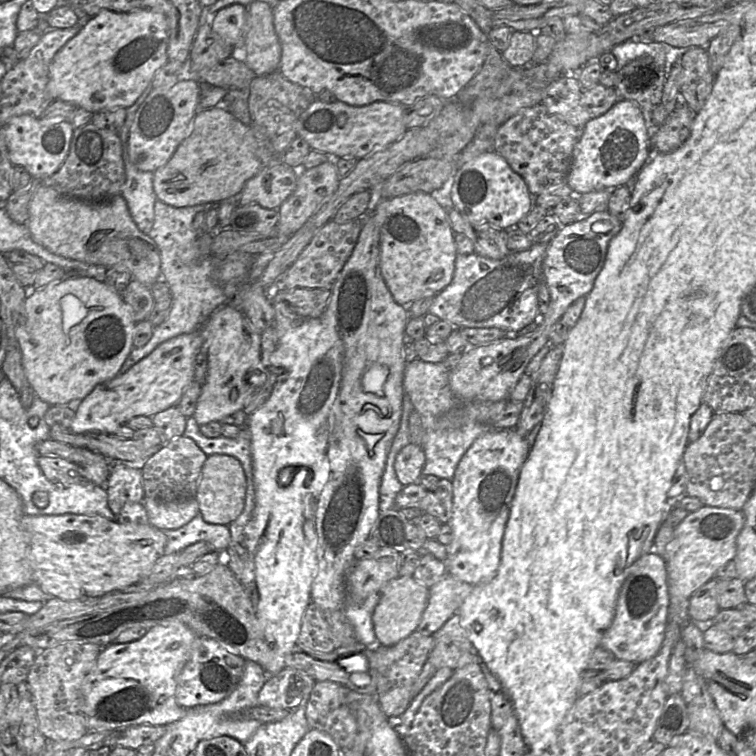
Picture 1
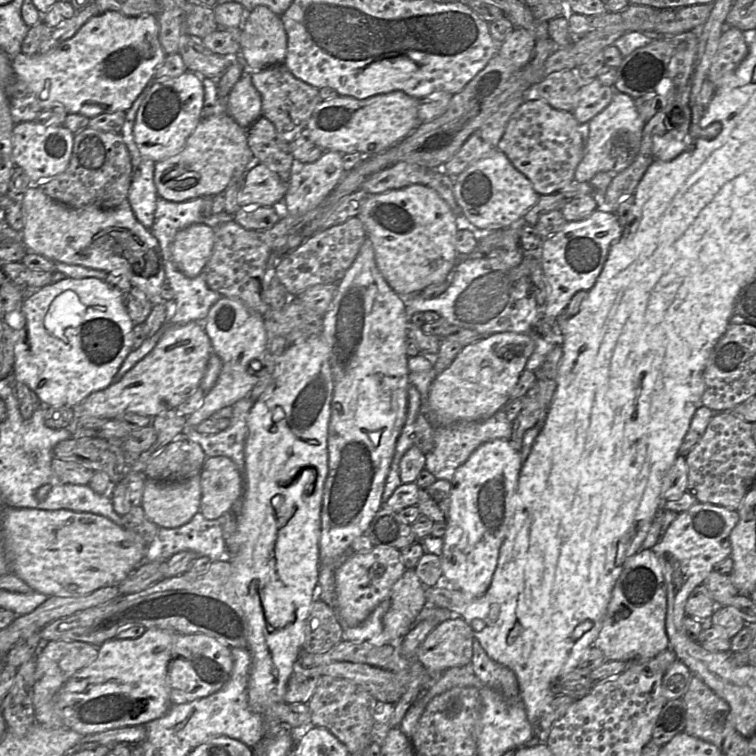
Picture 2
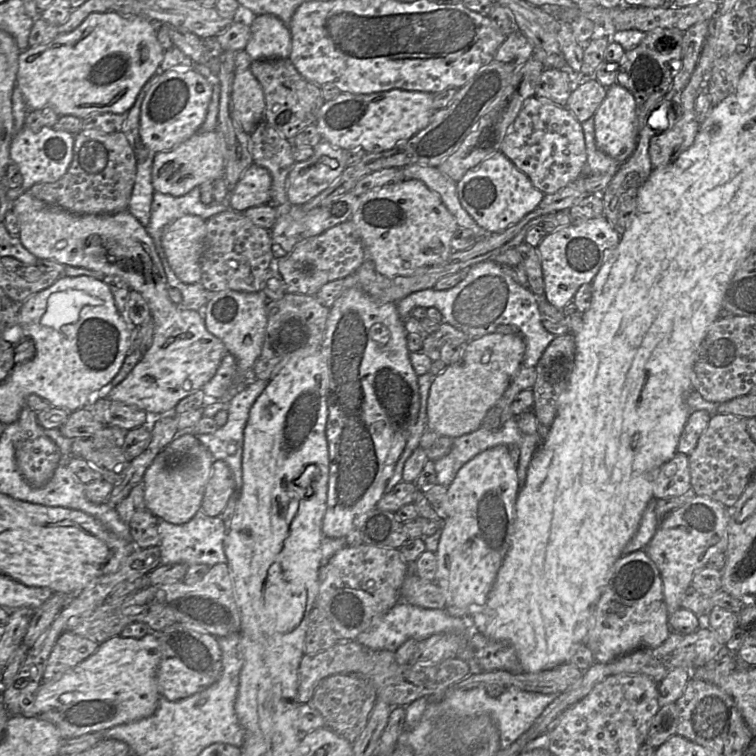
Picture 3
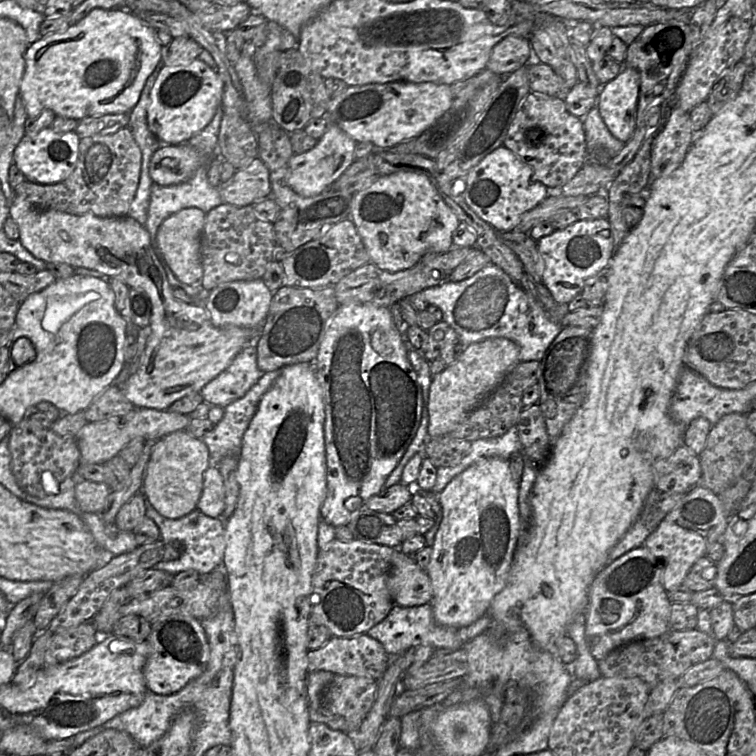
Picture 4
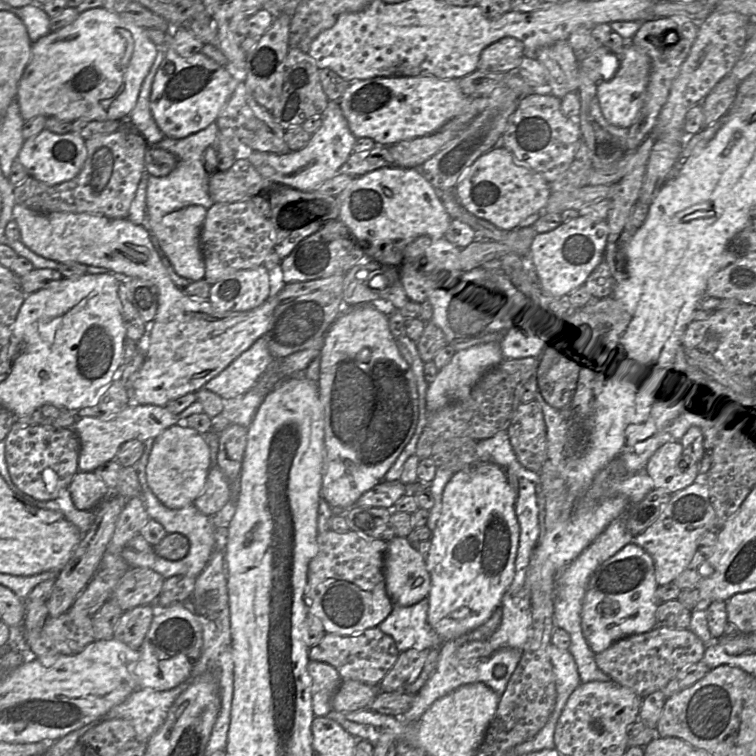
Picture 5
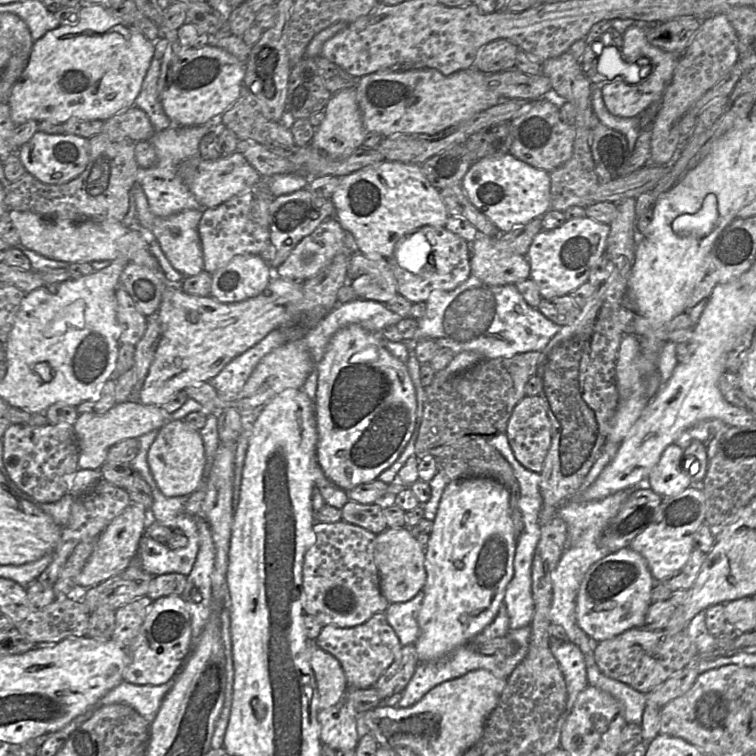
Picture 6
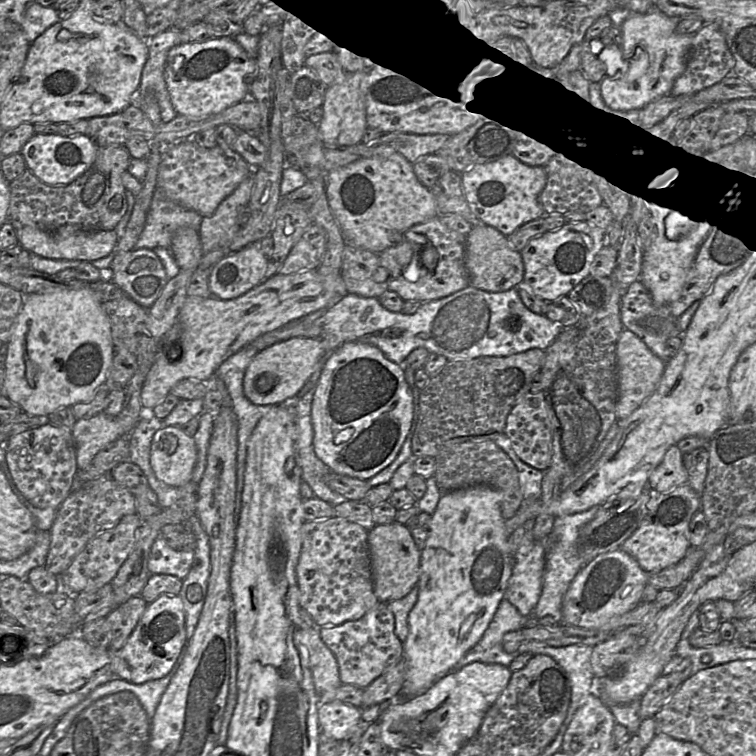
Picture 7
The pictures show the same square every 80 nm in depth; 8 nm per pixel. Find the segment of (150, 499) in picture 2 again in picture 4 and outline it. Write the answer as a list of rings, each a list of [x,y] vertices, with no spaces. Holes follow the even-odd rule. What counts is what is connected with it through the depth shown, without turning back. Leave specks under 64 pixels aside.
[[[187,430],[171,432],[155,441],[145,469],[142,493],[162,516],[181,518],[197,508],[204,474],[209,466],[209,449],[201,438],[193,436]]]

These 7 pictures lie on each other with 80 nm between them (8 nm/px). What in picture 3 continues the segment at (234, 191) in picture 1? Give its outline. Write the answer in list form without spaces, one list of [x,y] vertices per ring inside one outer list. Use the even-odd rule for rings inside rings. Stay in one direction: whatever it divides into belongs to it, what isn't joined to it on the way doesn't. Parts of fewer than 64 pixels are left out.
[[[217,132],[195,133],[176,147],[157,152],[152,164],[152,186],[156,192],[175,197],[187,194],[194,187],[224,177],[222,139]]]

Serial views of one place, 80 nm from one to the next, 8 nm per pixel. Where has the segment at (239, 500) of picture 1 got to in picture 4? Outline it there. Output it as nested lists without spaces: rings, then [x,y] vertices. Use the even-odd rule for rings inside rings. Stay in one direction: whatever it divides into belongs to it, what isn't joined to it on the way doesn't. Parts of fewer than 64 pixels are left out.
[[[211,464],[204,474],[202,494],[197,508],[209,517],[222,518],[225,508],[225,486],[217,464]]]

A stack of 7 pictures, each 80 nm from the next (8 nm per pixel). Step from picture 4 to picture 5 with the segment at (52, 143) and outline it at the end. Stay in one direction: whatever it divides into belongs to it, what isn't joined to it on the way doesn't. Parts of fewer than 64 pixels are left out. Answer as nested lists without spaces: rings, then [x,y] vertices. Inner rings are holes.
[[[43,129],[37,136],[24,141],[17,160],[29,177],[53,186],[73,179],[86,159],[85,140],[73,131],[59,135]]]

